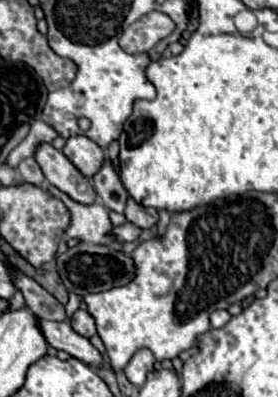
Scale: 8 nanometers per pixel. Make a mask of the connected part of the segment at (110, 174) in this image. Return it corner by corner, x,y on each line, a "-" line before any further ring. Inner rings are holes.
108,158
104,160
102,168
94,174
92,182
94,182
96,194
102,198
102,204
106,208
110,208
114,212
124,212
128,194
126,194
122,182
118,182
118,174
116,174
116,170

